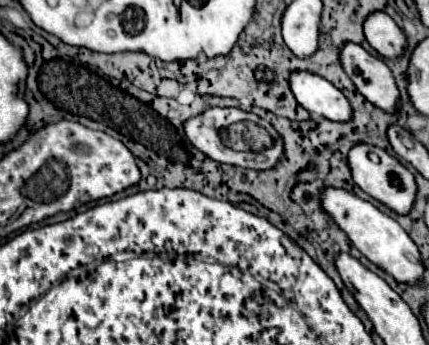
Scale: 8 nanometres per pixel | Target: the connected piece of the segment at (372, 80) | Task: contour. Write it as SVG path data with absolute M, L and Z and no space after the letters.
M346 42L340 48L340 64L366 100L386 112L396 110L398 88L390 68L380 58L366 52L360 44Z

